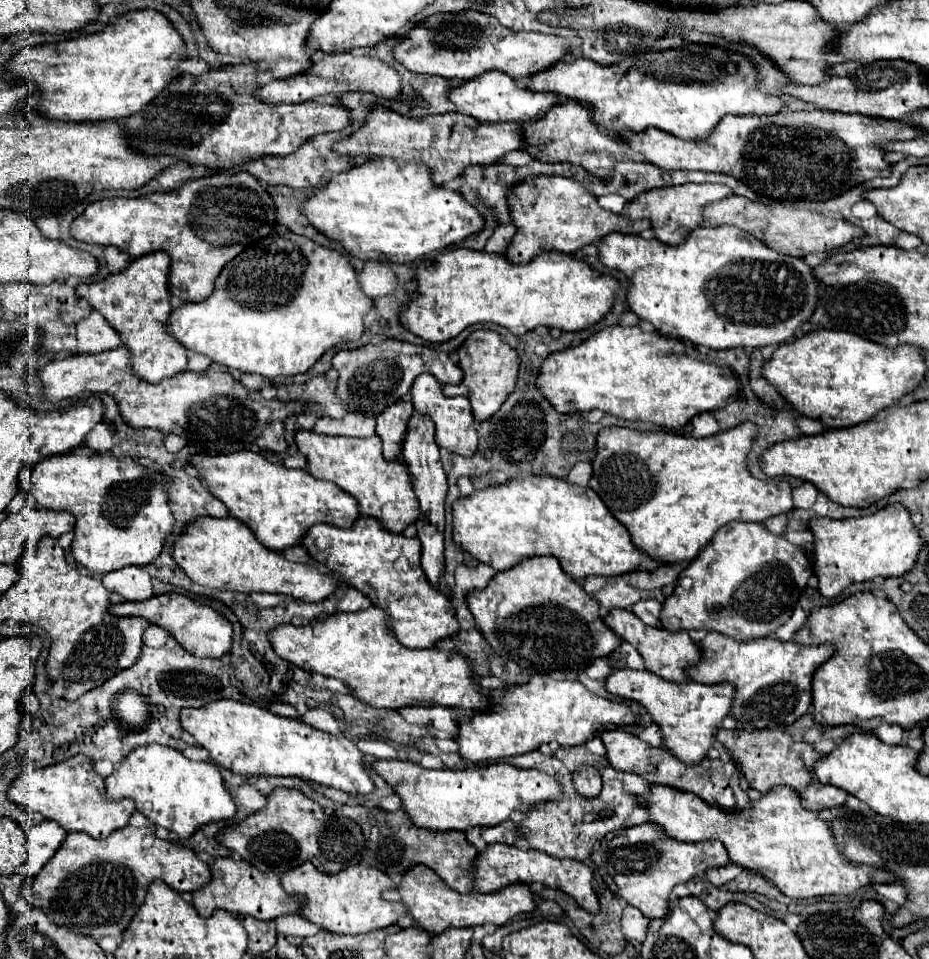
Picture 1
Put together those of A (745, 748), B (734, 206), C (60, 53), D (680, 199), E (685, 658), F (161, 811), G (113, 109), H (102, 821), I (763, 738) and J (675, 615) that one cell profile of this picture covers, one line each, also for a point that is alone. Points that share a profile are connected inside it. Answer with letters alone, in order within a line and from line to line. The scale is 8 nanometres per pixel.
A I
B
C G
D
E
F
H
J

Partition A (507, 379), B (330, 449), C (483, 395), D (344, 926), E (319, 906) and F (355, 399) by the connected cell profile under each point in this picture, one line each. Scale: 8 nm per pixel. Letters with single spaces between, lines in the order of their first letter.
A C
B
D E
F

